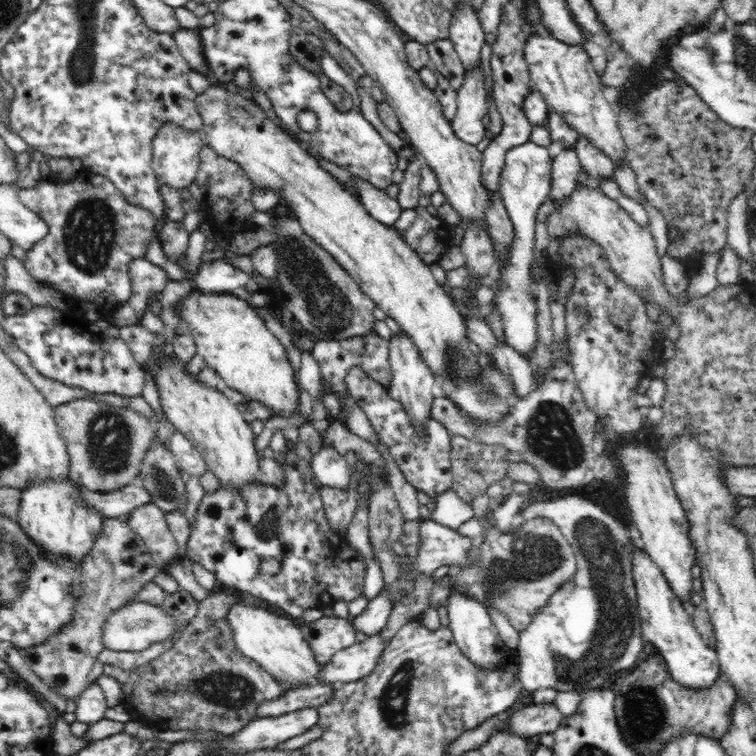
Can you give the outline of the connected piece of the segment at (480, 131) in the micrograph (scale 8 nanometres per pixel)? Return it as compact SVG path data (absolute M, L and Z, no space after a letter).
M480 61L464 73L464 80L457 90L457 110L451 121L452 129L460 140L477 145L484 138L484 116L490 117L490 131L497 135L502 130L502 117L496 103L484 85L484 68Z

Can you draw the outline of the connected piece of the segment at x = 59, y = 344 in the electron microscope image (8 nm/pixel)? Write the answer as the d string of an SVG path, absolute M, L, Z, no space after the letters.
M33 305L24 314L5 317L2 325L45 378L95 394L132 397L144 390L144 368L136 363L128 344L120 337L106 336L85 319L66 317L53 307Z

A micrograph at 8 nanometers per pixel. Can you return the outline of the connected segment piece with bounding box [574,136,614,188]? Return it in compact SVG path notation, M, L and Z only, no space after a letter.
M579 136L574 149L578 153L578 157L580 157L580 168L586 171L589 182L593 186L599 188L599 182L602 179L612 177L614 162L604 151L598 149L596 145L592 145L588 140Z

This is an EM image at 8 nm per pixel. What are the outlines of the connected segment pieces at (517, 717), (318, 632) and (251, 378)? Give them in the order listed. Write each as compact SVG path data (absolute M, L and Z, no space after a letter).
M534 704L522 707L504 725L504 730L514 732L521 738L535 735L551 736L563 724L565 715L552 704Z
M324 616L300 626L316 662L327 663L335 652L356 644L356 632L350 619Z
M192 290L177 306L177 312L180 314L182 325L195 340L197 354L204 358L207 366L214 369L228 387L266 405L272 409L272 416L289 416L297 412L298 388L294 382L294 371L284 346L268 331L258 309L232 294L203 294L199 290Z

